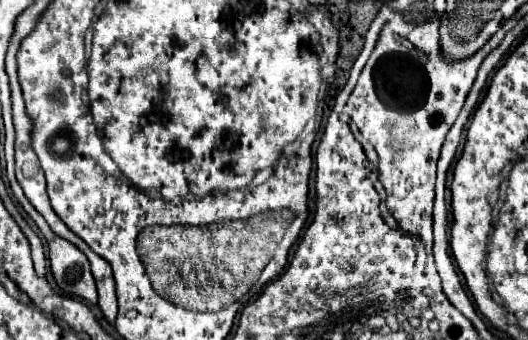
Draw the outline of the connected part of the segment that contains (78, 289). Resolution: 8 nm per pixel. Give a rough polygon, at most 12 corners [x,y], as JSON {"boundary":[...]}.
{"boundary":[[32,218],[48,240],[50,268],[62,292],[96,304],[88,258]]}

